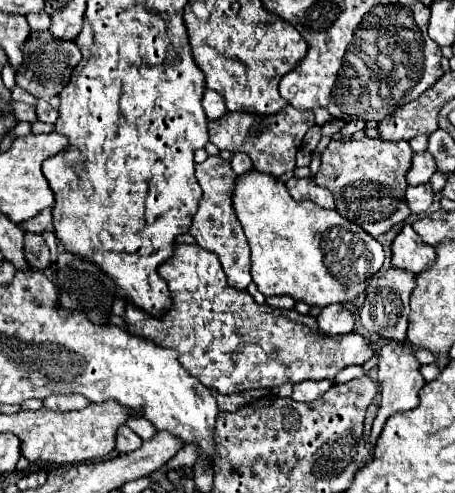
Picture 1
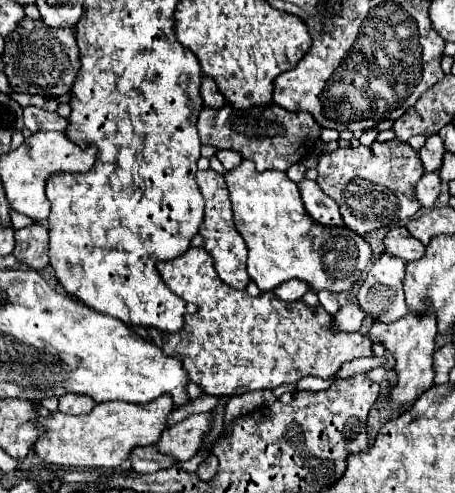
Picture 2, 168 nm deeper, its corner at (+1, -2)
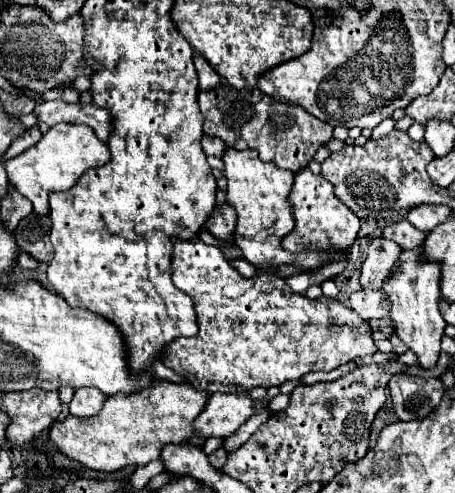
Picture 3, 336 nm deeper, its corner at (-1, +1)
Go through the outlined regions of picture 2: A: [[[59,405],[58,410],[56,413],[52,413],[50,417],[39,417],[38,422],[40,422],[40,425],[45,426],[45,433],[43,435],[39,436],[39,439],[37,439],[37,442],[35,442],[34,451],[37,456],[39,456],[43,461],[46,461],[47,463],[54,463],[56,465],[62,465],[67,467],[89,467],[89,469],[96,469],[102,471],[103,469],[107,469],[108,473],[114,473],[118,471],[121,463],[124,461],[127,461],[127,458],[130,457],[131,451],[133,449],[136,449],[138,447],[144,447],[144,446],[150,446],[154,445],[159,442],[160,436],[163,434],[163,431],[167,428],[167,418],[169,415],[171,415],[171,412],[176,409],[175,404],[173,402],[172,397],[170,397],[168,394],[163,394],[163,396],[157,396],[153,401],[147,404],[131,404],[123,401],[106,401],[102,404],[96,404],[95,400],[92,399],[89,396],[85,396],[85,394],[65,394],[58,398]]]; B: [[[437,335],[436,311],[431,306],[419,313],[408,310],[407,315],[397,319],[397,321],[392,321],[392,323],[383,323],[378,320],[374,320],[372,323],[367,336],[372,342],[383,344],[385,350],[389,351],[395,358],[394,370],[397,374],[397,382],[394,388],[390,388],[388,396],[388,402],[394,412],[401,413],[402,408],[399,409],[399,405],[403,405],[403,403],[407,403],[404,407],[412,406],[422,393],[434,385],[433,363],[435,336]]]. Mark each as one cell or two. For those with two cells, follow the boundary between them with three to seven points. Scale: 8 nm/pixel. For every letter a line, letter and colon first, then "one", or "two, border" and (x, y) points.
A: two, border (96, 404), (85, 414), (75, 415), (58, 410)
B: one

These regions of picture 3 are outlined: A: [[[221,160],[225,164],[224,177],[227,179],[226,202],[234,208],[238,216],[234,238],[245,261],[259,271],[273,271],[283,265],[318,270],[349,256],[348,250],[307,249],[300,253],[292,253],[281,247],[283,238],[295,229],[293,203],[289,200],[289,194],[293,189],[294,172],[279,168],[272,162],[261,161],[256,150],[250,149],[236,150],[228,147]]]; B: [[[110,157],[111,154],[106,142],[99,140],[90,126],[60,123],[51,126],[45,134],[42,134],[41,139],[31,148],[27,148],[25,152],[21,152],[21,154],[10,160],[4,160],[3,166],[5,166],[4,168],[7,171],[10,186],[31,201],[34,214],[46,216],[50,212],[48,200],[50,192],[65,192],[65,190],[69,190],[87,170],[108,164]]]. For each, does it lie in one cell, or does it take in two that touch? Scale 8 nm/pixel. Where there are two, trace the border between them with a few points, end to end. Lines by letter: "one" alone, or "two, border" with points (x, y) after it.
A: one
B: one

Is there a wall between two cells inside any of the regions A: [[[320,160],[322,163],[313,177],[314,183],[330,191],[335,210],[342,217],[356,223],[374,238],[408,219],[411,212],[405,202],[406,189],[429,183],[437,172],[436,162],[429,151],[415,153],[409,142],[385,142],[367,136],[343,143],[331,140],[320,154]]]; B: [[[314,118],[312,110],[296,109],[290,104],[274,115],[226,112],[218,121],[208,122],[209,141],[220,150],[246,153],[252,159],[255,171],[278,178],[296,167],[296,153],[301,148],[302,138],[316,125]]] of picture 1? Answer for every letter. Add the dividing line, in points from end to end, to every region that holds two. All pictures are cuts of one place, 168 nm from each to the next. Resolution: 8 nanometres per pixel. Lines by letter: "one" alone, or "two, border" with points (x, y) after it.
A: two, border (415, 153), (411, 157), (411, 163), (405, 175), (406, 182), (409, 185)
B: one

